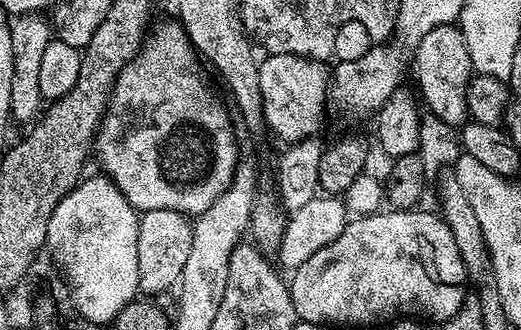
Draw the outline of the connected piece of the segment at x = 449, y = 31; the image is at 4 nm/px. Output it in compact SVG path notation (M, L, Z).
M447 24L430 30L419 43L412 62L414 68L416 64L416 74L424 98L422 102L426 108L428 106L427 111L452 127L461 125L468 116L466 90L474 75L474 69L464 35L461 34L459 27Z

